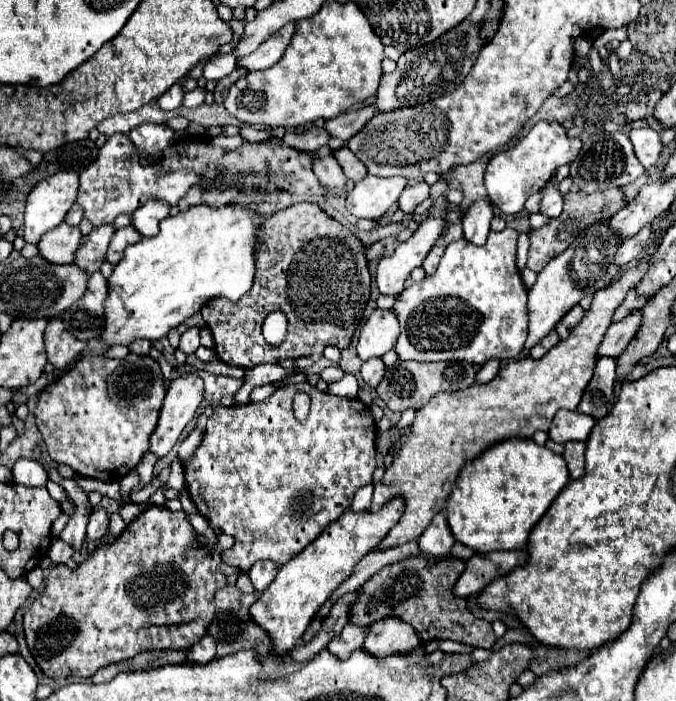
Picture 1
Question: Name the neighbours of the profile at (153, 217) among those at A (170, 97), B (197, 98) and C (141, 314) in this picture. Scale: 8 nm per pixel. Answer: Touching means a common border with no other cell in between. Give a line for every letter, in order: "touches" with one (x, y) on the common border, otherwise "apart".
A: apart
B: apart
C: touches (159, 227)

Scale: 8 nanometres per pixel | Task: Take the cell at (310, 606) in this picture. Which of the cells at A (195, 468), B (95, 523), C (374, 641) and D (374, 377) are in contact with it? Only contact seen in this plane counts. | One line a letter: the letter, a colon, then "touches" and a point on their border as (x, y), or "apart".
A: touches (316, 538)
B: apart
C: apart
D: apart

